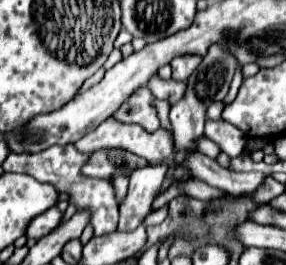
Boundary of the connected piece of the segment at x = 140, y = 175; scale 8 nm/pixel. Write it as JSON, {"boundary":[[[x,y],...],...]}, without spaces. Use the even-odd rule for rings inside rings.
{"boundary":[[[146,165],[130,175],[130,185],[124,201],[120,203],[118,231],[138,229],[144,219],[154,211],[152,203],[162,195],[166,165]]]}

